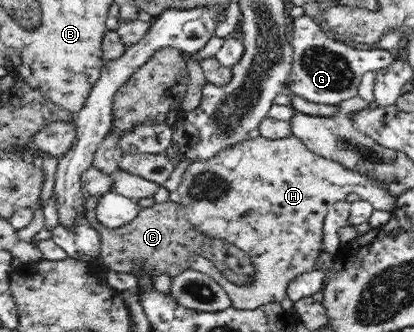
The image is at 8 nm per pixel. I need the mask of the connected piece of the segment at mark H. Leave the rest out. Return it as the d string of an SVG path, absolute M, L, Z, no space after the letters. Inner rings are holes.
M261 135L254 139L247 138L201 162L189 163L178 191L180 202L186 209L186 217L195 230L201 232L193 236L191 250L195 254L205 254L205 258L189 258L190 268L205 273L218 282L229 295L232 307L237 310L255 310L265 303L280 303L287 296L289 282L300 274L313 270L317 256L323 251L324 218L335 202L345 201L349 194L356 194L361 200L370 202L375 210L391 212L395 206L395 200L387 194L385 187L368 180L361 173L353 172L353 169L346 169L337 164L337 161L311 152L295 135L277 140ZM215 248L229 250L229 254L217 254ZM226 259L229 260L229 266L219 266L219 260ZM253 266L257 272L251 286L231 284L245 282L245 278L253 274Z

